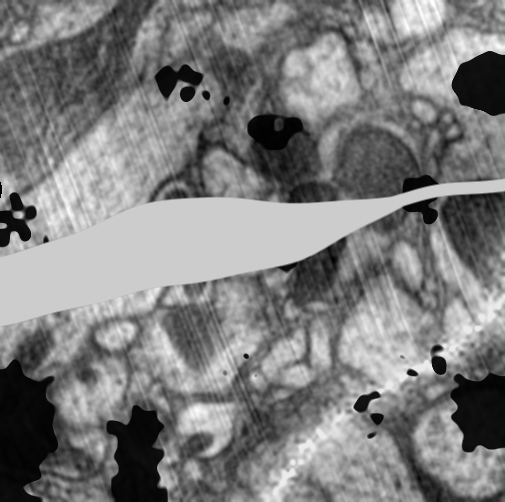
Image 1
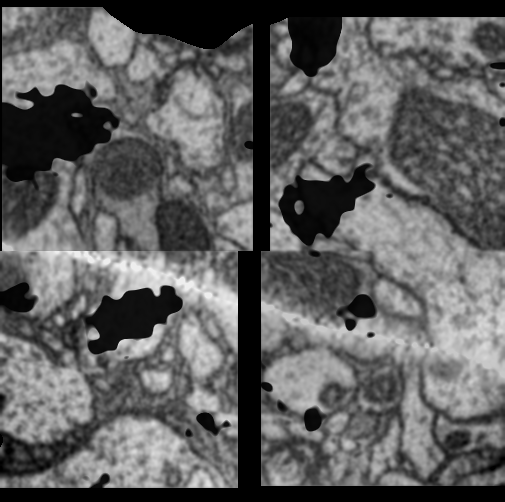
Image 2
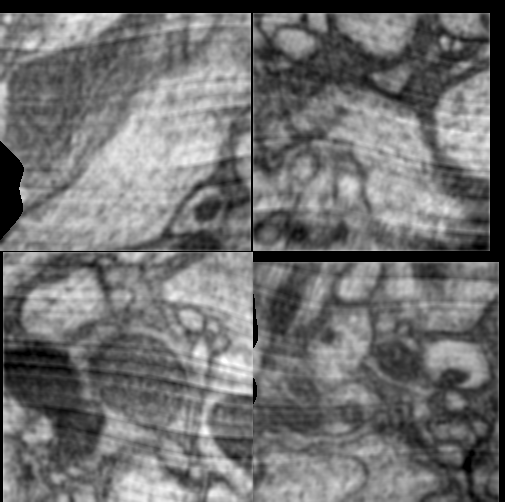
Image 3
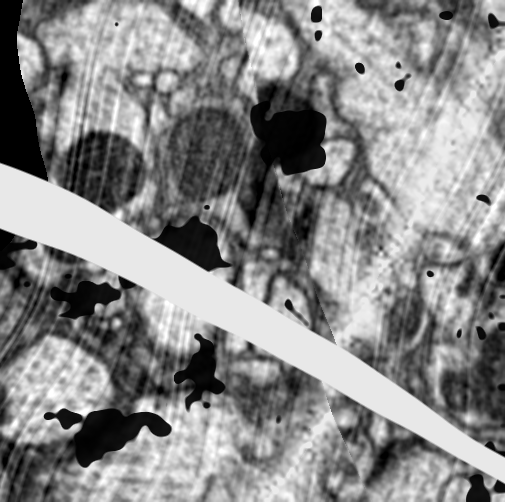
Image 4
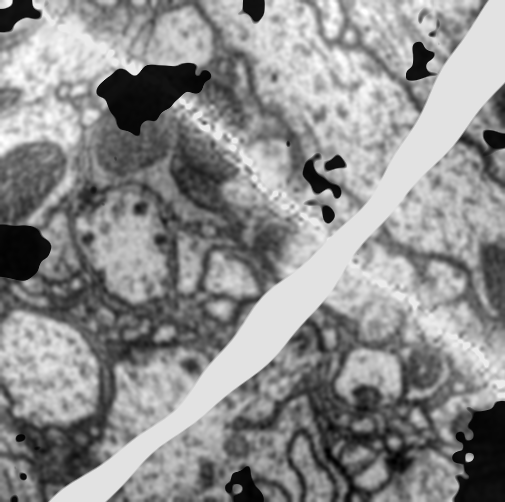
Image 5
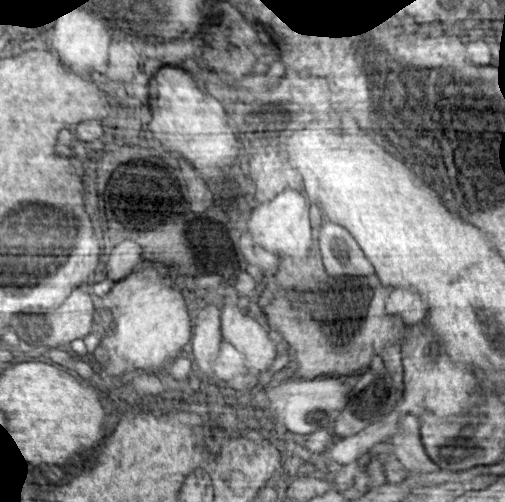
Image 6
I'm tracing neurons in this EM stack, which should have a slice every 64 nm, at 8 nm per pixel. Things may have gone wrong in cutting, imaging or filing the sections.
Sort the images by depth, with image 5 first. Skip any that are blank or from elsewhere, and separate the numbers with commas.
5, 4, 3, 1, 6, 2

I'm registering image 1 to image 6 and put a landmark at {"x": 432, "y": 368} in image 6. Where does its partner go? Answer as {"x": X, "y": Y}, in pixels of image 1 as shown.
{"x": 92, "y": 392}

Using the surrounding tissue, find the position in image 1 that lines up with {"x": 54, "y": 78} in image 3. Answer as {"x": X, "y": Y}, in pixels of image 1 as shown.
{"x": 37, "y": 70}

